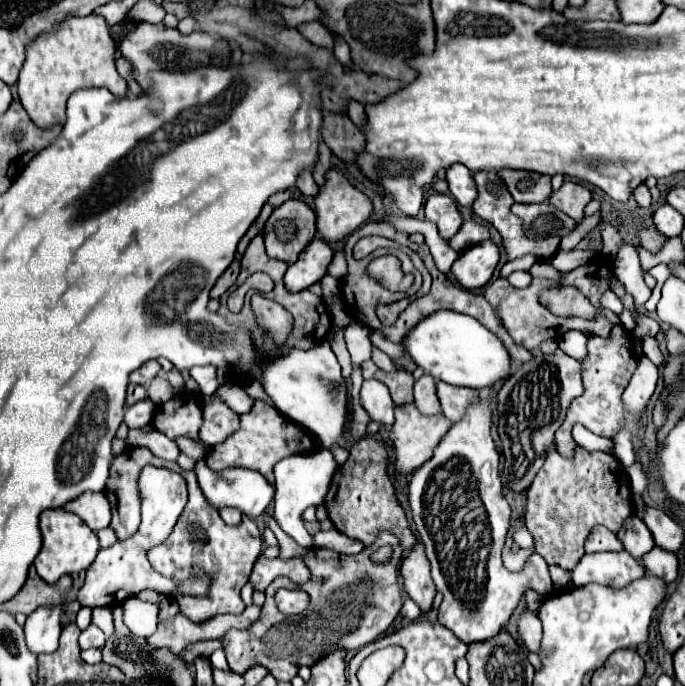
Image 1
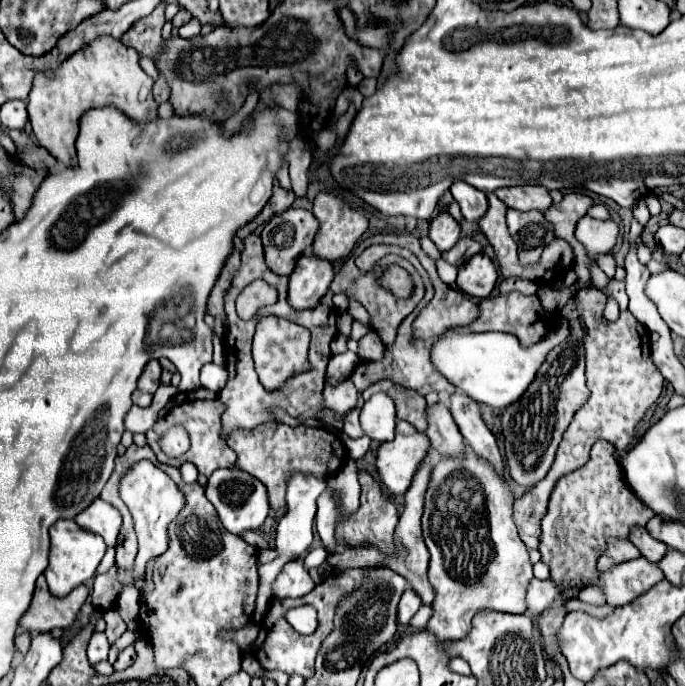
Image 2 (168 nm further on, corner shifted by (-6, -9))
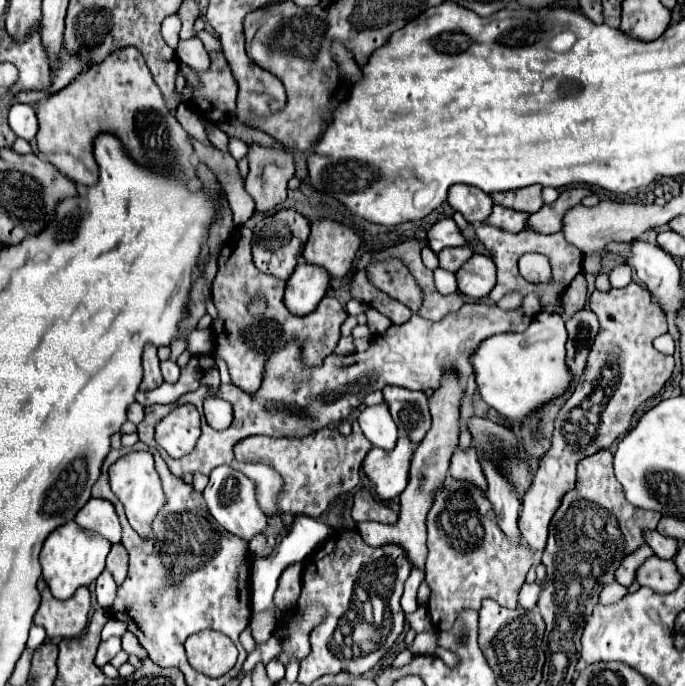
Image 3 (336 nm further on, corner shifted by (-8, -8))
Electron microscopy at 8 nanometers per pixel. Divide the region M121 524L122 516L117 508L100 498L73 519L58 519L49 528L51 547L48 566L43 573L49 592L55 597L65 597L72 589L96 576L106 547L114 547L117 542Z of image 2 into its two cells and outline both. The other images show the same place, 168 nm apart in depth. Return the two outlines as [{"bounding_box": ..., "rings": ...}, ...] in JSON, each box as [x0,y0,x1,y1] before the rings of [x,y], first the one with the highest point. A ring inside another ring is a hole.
[{"bounding_box":[73,498,122,547],"rings":[[[97,498],[87,509],[73,518],[79,527],[103,537],[106,547],[114,547],[122,524],[117,508]]]},{"bounding_box":[43,518,106,597],"rings":[[[72,518],[58,519],[49,528],[51,547],[48,566],[43,573],[49,592],[55,597],[65,597],[75,587],[85,584],[96,576],[97,569],[106,552],[103,537],[87,531],[75,524]]]}]

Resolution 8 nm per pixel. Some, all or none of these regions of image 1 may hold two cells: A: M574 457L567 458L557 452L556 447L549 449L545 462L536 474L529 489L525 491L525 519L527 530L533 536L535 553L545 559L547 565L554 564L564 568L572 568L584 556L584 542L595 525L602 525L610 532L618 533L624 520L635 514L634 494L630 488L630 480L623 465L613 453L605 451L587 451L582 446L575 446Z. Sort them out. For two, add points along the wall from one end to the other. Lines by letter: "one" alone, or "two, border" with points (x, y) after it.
A: one

